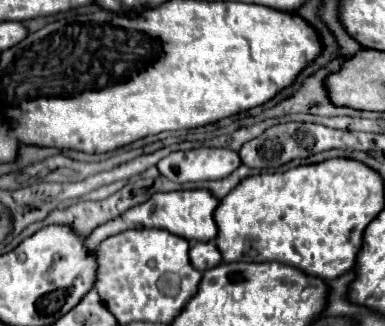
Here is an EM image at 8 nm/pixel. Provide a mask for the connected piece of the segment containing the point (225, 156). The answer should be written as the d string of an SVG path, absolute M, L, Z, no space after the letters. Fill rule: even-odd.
M194 148L186 152L170 152L156 166L160 174L172 182L220 180L240 166L240 156L228 148Z

